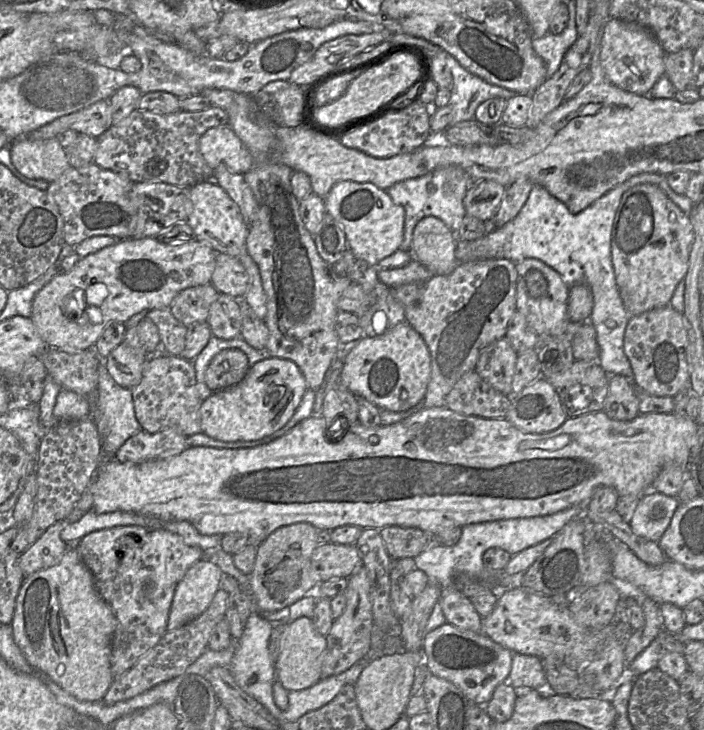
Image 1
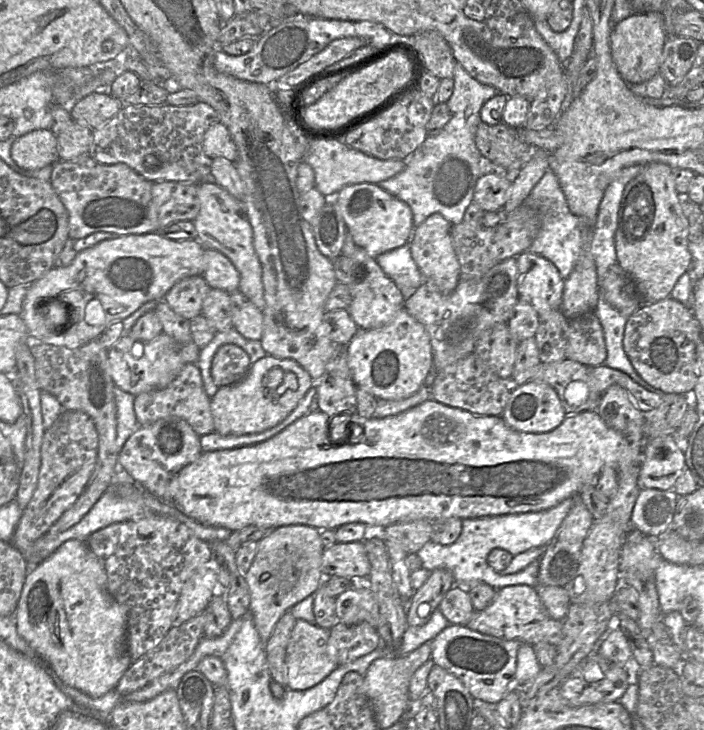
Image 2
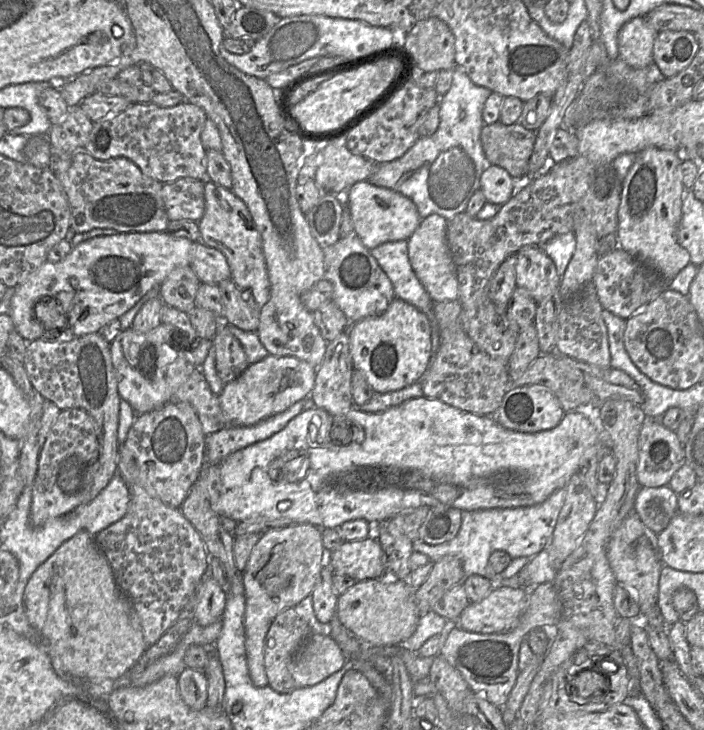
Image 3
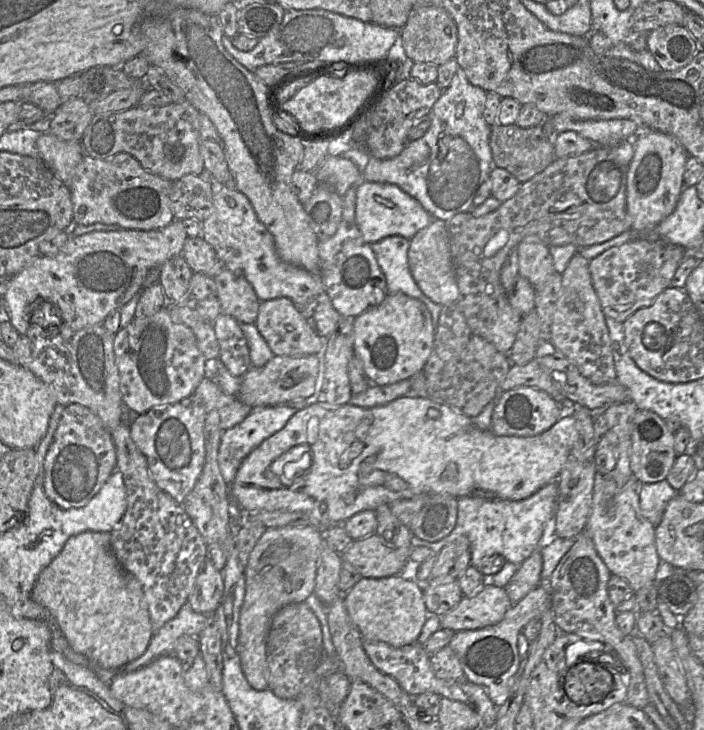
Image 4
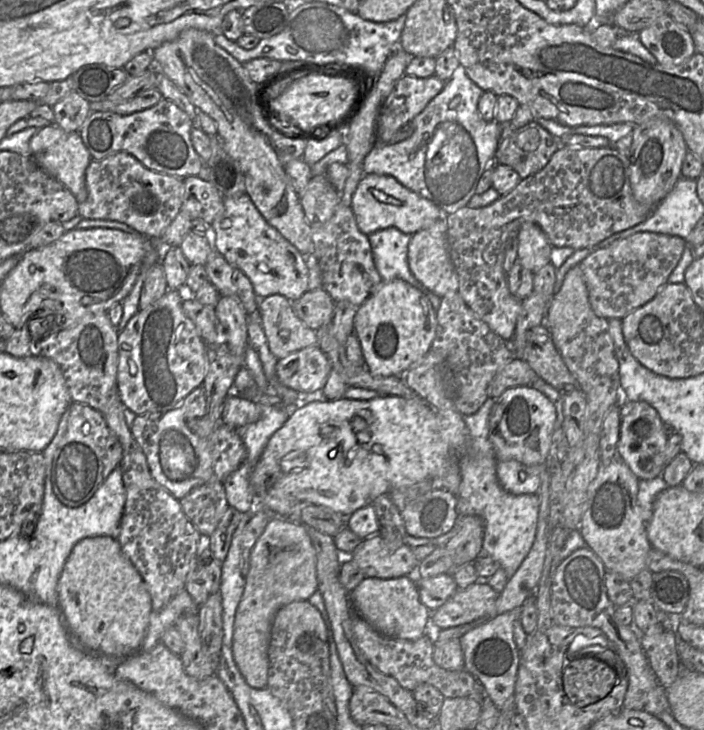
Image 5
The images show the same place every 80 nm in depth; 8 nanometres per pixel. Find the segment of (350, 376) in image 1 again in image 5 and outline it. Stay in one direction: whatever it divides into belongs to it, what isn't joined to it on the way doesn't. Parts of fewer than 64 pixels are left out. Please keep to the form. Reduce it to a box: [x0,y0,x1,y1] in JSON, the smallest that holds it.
[354,279,436,376]

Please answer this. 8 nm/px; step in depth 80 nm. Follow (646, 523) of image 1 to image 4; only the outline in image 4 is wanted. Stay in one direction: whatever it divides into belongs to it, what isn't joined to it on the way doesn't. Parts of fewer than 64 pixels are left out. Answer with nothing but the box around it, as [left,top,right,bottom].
[639,480,678,527]

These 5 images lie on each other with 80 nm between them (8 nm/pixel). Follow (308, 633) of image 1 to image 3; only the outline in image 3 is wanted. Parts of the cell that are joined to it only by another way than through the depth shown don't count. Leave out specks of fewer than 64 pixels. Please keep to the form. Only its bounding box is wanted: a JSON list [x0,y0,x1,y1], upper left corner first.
[292,634,346,688]

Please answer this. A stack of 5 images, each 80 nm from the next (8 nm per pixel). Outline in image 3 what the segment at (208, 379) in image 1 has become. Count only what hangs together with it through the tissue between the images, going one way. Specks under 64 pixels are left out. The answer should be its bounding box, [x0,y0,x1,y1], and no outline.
[213,321,249,383]

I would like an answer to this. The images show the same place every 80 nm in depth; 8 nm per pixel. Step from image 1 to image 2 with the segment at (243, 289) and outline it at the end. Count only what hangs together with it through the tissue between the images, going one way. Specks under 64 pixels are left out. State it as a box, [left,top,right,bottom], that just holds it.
[202,249,240,293]

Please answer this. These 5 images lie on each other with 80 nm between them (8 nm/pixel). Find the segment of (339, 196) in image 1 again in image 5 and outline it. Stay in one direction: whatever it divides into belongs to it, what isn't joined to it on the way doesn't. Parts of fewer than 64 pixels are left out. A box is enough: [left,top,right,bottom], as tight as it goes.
[351,174,448,236]

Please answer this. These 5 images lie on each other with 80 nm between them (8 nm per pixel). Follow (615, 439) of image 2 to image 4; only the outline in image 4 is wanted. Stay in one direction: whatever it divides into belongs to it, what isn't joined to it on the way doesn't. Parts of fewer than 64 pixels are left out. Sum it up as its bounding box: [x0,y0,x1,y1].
[229,394,575,525]

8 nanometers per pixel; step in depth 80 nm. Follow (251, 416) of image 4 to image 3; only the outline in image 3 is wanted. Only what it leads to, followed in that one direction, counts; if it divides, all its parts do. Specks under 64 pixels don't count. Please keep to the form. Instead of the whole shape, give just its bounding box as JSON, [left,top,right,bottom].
[205,400,304,465]

